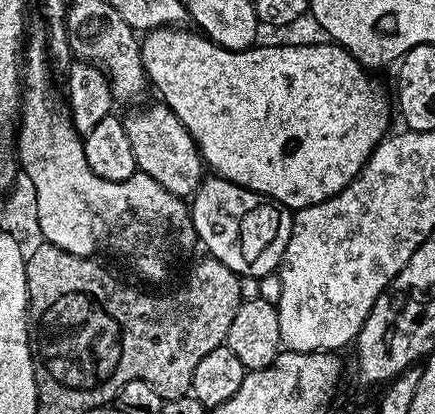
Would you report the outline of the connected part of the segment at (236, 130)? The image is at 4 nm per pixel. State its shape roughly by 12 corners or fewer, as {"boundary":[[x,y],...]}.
{"boundary":[[145,32],[215,175],[285,207],[358,178],[392,99],[333,41]]}

